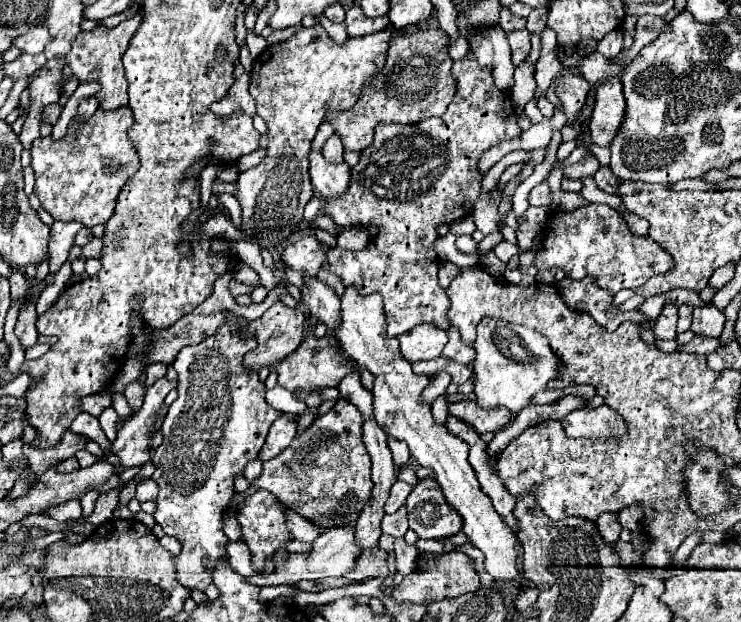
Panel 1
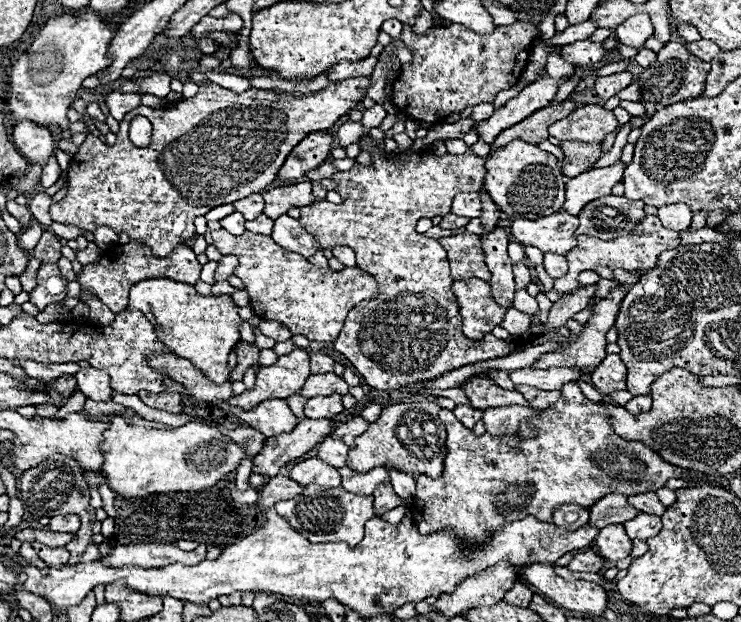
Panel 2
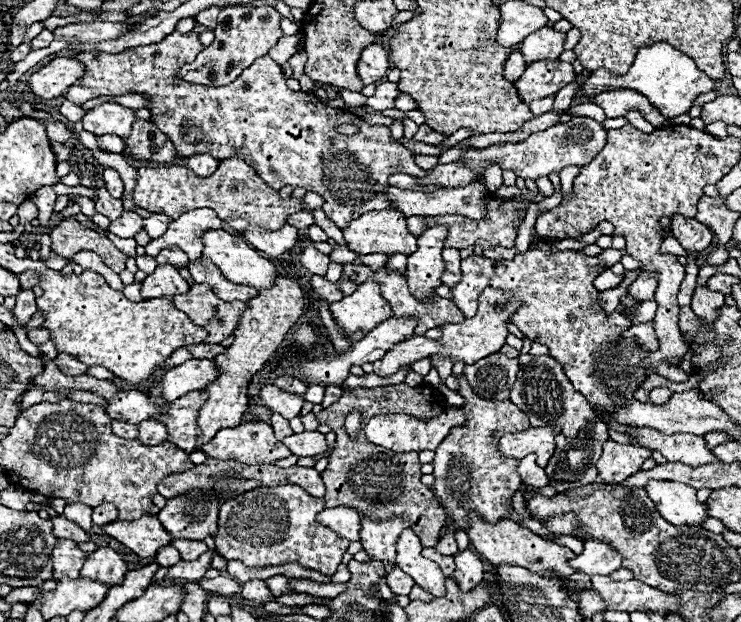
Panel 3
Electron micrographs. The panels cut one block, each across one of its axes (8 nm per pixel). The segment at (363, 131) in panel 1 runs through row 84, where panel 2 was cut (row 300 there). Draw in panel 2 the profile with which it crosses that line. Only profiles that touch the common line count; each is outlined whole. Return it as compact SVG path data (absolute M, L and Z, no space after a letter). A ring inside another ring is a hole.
M370 134L362 136L358 144L360 150L370 152L370 166L362 166L356 162L350 170L334 172L330 176L330 180L336 182L336 192L342 196L342 204L322 200L312 206L300 208L300 224L318 240L320 250L334 246L350 246L356 252L356 266L374 276L374 280L378 282L378 294L372 300L356 304L348 312L344 328L334 340L334 350L344 354L354 364L354 368L364 376L368 386L378 390L396 390L412 382L434 380L450 370L492 358L504 358L518 352L518 348L492 334L484 336L484 340L480 342L472 342L462 334L462 320L458 314L456 296L452 294L454 278L450 276L446 250L440 246L438 240L426 238L414 230L420 218L448 214L452 200L458 192L478 192L482 188L482 178L486 174L484 158L474 156L472 150L460 156L436 156L434 152L414 152L408 158L402 158L402 152L386 150L378 154L374 146L376 142Z

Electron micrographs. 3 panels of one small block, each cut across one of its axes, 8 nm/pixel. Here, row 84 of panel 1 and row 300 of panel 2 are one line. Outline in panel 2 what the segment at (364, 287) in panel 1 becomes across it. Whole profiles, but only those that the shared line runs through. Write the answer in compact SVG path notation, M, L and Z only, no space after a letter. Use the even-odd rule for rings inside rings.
M454 280L452 292L458 300L462 316L462 332L470 340L482 340L484 334L490 334L496 326L502 324L508 308L500 308L492 298L490 286L482 280ZM468 302L472 308L468 308Z

